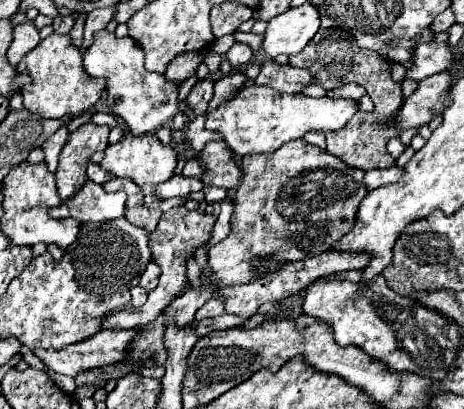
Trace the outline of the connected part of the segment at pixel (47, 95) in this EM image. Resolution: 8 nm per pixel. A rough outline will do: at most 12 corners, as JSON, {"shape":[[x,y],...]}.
{"shape":[[50,34],[18,72],[24,108],[44,118],[92,108],[104,78],[82,70],[70,34]]}

